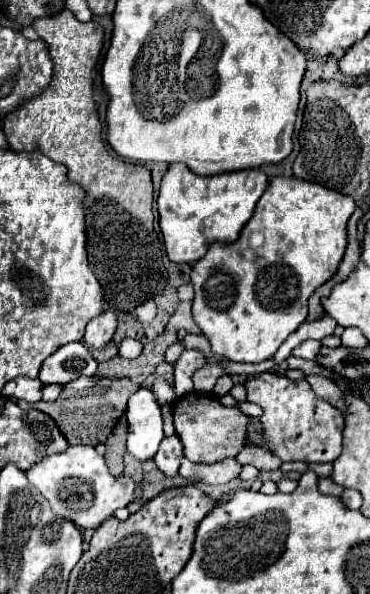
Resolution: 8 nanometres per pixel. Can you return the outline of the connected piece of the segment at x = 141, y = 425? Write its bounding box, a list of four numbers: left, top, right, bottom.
[127,387,163,461]

